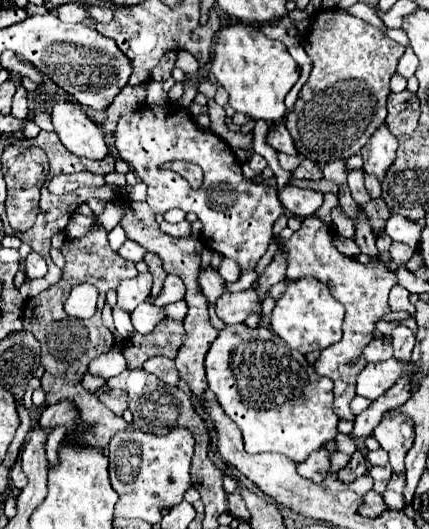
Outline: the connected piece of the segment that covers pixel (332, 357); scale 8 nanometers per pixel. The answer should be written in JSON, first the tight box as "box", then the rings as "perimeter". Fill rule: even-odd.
{"box":[283,216,397,420],"perimeter":[[[309,216],[303,220],[301,228],[291,236],[291,240],[287,240],[287,244],[283,246],[285,252],[287,252],[287,280],[301,280],[303,276],[313,276],[317,278],[319,282],[327,284],[329,290],[333,292],[333,296],[347,308],[347,314],[345,314],[345,322],[343,322],[343,340],[331,348],[325,348],[321,352],[321,358],[313,364],[315,372],[319,372],[321,376],[327,376],[335,382],[335,414],[339,418],[345,418],[345,420],[355,420],[355,416],[351,414],[351,400],[355,398],[355,380],[357,380],[357,374],[365,368],[365,360],[359,358],[361,356],[361,350],[363,346],[367,346],[371,340],[373,340],[373,330],[375,330],[375,322],[381,320],[387,312],[389,312],[389,304],[387,304],[387,296],[389,296],[389,290],[393,288],[393,285],[397,283],[397,278],[389,268],[385,266],[385,262],[389,261],[389,254],[381,254],[383,261],[370,261],[369,264],[361,264],[357,262],[355,258],[347,258],[343,256],[331,242],[331,232],[329,228],[317,218],[317,216]],[[351,358],[359,358],[359,362],[355,366],[349,366],[347,360]]]}

